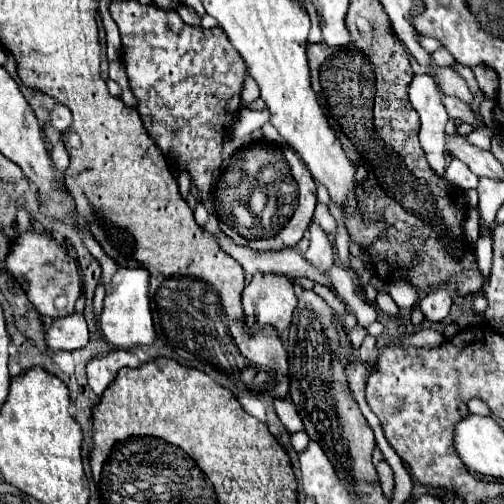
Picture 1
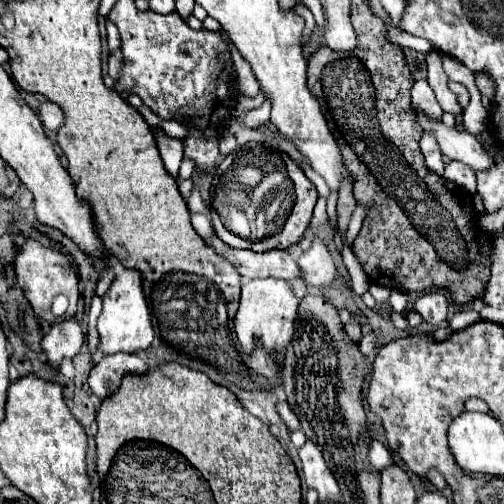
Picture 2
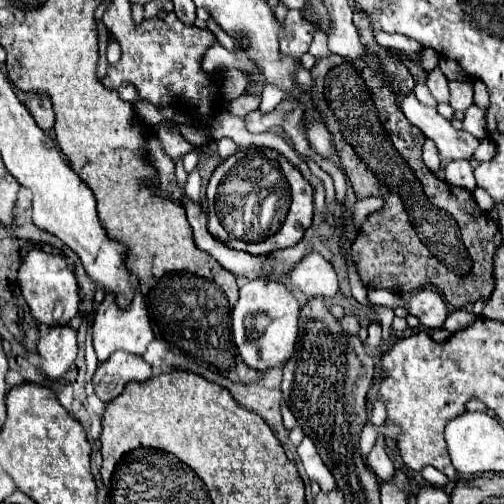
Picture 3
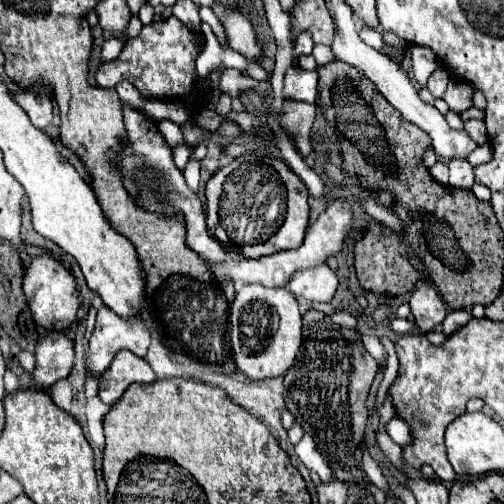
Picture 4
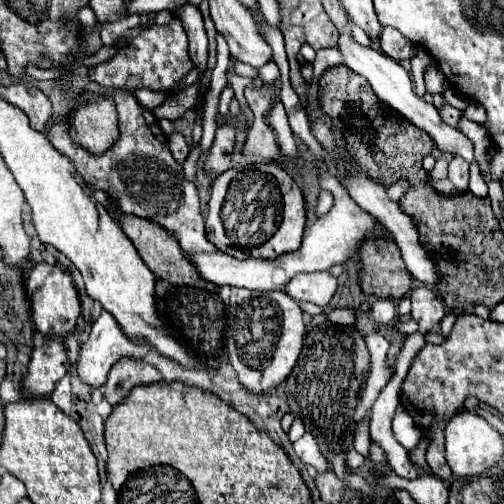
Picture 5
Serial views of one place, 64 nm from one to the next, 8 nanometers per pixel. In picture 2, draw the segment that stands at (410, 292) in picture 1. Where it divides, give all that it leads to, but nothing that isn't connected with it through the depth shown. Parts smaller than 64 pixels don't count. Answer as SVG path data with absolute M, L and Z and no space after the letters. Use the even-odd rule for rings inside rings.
M392 292L392 296L390 296L390 304L392 304L392 308L396 310L396 312L400 312L400 314L406 314L408 312L408 294L406 292Z

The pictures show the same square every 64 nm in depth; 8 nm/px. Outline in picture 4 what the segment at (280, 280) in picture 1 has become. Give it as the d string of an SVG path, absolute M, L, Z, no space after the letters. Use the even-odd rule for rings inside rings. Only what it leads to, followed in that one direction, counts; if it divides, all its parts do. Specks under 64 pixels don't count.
M256 284L236 286L236 298L230 306L230 344L238 372L248 380L260 382L266 378L284 376L294 364L294 358L302 344L302 316L292 292L288 292L286 288L260 288Z

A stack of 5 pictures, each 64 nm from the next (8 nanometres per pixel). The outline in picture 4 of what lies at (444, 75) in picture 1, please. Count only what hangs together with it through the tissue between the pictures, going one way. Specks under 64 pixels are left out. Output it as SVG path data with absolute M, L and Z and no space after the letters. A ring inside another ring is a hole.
M450 82L448 90L444 92L444 100L454 112L464 112L469 109L472 103L474 89L471 84L466 82Z

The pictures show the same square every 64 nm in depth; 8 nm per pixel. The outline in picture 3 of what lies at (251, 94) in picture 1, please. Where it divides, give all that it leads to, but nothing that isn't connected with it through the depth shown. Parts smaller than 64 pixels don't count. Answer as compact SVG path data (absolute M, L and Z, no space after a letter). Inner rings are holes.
M208 20L208 28L210 28L210 32L216 36L216 40L218 40L224 48L228 48L228 50L238 50L238 48L236 48L236 40L230 38L214 20Z

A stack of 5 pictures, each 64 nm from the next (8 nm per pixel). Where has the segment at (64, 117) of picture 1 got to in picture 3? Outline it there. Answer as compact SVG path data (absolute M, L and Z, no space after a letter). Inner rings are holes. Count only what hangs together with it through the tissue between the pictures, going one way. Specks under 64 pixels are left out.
M36 96L36 98L30 98L24 102L24 106L28 108L28 112L32 114L32 118L36 120L36 124L42 128L42 130L52 130L54 128L54 122L56 122L56 116L54 116L54 108L52 108L52 102L48 100L48 96Z

